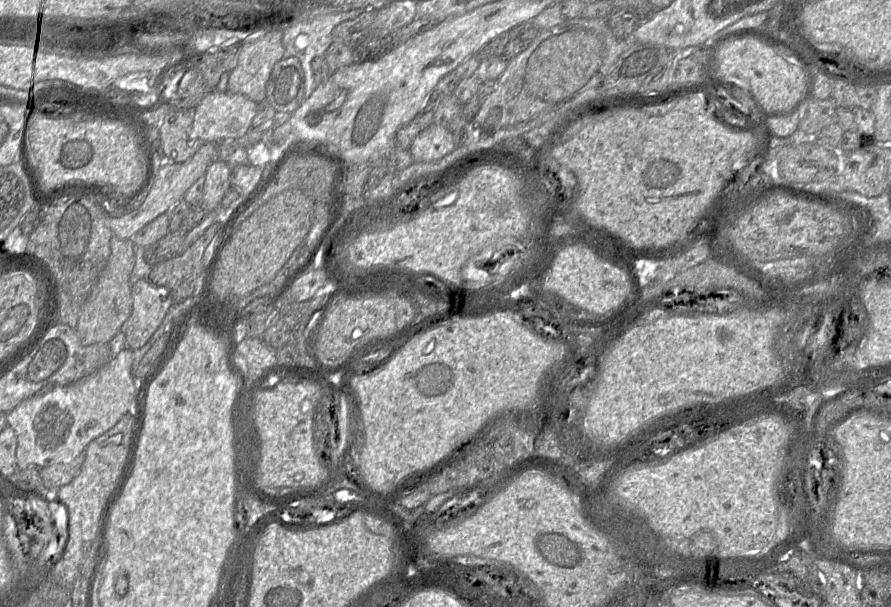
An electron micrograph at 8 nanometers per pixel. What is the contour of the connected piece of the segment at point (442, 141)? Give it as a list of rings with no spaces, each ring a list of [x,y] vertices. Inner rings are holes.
[[[432,123],[413,140],[410,153],[414,162],[433,162],[454,149],[454,140],[448,128]]]

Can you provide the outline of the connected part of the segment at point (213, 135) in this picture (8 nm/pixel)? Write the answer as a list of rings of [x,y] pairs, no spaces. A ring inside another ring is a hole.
[[[217,90],[207,92],[194,109],[194,119],[189,127],[189,138],[198,144],[241,140],[250,129],[256,111],[257,103],[245,95]]]

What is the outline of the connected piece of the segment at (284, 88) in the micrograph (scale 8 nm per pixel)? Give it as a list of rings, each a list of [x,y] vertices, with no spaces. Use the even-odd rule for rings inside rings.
[[[297,57],[278,61],[266,84],[266,100],[279,115],[291,115],[304,101],[305,79]]]

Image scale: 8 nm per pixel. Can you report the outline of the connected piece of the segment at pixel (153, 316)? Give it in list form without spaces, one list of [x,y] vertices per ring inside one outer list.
[[[141,279],[131,286],[132,313],[121,328],[126,347],[137,350],[144,346],[161,325],[173,306],[171,291]]]

